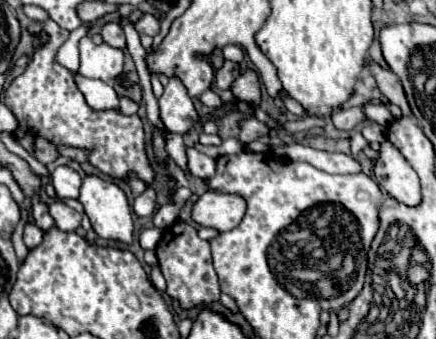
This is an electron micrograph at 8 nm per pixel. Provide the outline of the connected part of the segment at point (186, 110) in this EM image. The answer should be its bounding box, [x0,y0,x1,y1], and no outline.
[159,77,197,135]

